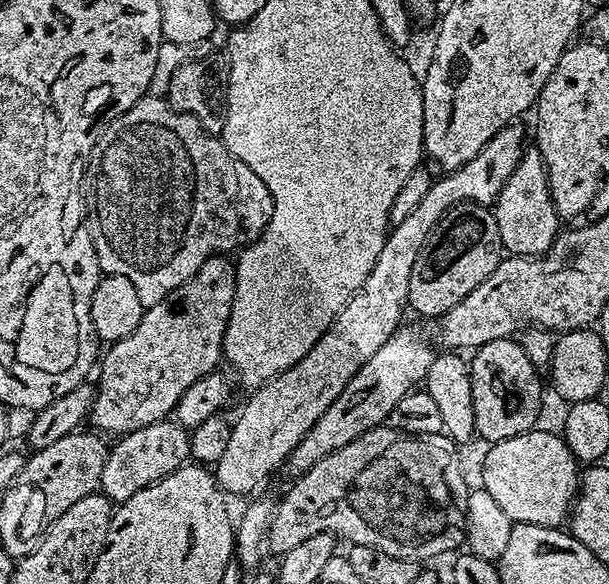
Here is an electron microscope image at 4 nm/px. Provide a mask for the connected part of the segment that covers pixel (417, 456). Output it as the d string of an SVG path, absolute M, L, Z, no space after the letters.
M386 425L374 427L365 433L361 433L361 437L357 437L357 441L349 441L349 445L337 449L337 453L329 453L329 457L321 457L321 461L317 461L317 465L313 465L313 469L309 469L309 473L298 476L292 482L295 484L284 493L279 507L277 503L274 508L271 527L267 530L266 546L269 548L270 554L272 551L275 557L281 557L285 553L289 553L289 549L301 545L301 541L305 541L305 537L317 537L324 533L336 536L342 542L344 539L347 545L365 545L369 549L381 549L381 553L389 553L389 557L412 561L435 559L438 555L445 554L446 551L451 551L450 553L458 552L465 543L465 512L469 486L467 487L467 479L463 476L463 467L459 464L459 455L455 451L458 451L457 445L445 433L421 436L404 435L402 431L397 431L394 427Z

